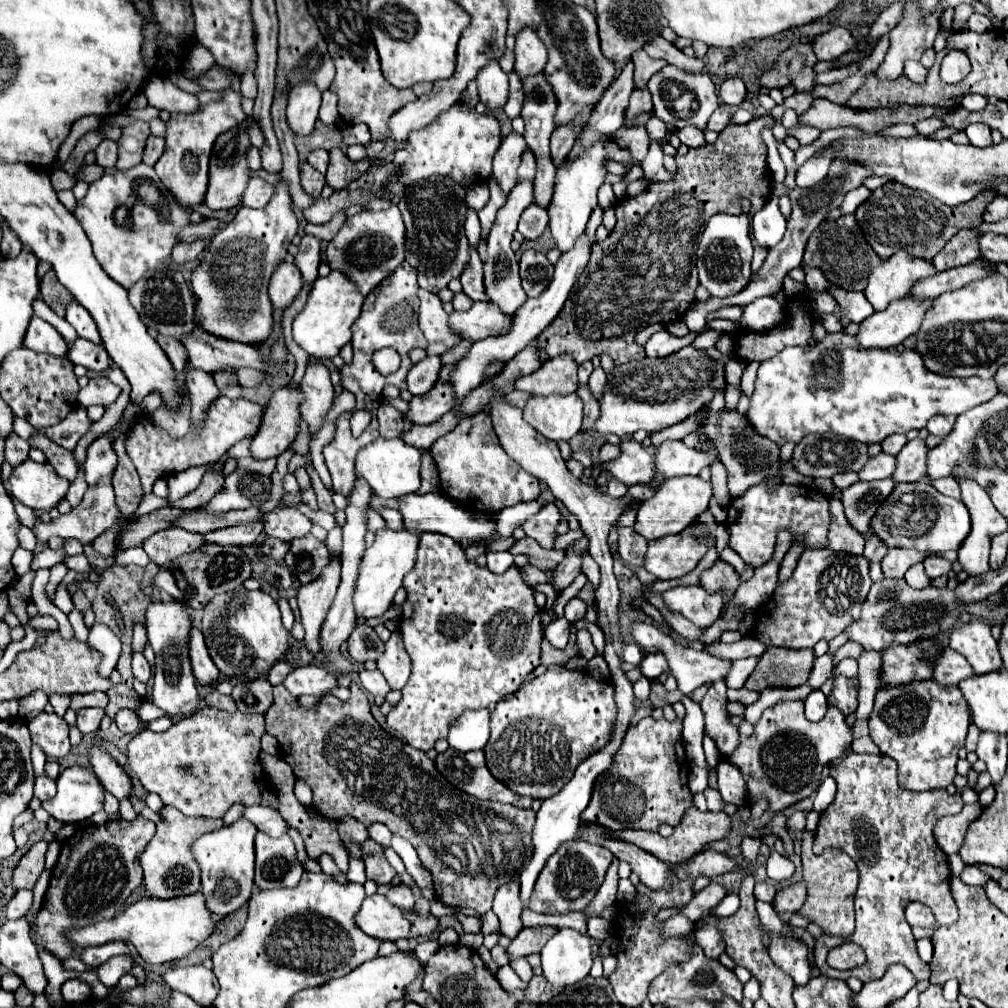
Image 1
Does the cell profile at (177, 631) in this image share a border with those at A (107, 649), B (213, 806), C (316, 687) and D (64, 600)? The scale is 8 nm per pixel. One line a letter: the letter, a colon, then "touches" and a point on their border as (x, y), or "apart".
A: apart
B: touches (193, 714)
C: apart
D: apart

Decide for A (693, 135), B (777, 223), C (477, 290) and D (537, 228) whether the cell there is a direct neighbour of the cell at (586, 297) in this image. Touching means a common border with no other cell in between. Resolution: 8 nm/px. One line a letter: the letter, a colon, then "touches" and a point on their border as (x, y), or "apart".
A: touches (697, 147)
B: touches (761, 207)
C: apart
D: apart

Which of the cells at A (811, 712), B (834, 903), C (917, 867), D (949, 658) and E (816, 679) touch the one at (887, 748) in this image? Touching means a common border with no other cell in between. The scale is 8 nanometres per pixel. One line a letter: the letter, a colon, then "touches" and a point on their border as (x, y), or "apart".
A: apart
B: apart
C: touches (903, 785)
D: touches (943, 683)
E: apart

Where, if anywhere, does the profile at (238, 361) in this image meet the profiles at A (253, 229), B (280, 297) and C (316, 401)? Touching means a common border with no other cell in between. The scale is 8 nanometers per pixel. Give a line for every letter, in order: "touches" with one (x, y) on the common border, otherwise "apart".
A: touches (224, 337)
B: apart
C: apart

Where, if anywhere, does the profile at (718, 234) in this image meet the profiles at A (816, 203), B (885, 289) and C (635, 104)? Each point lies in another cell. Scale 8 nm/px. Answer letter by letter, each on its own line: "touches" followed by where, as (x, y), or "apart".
A: touches (735, 293)
B: apart
C: apart

